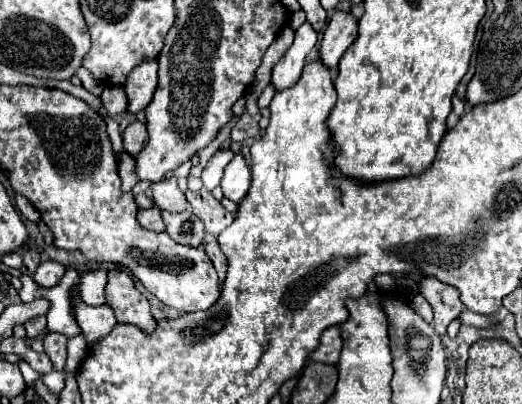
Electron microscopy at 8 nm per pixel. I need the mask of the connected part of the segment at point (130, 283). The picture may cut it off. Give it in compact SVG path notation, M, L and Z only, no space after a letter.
M110 270L106 284L106 304L114 310L118 324L132 324L144 334L156 330L156 318L150 312L148 300L138 292L134 280L124 270Z

